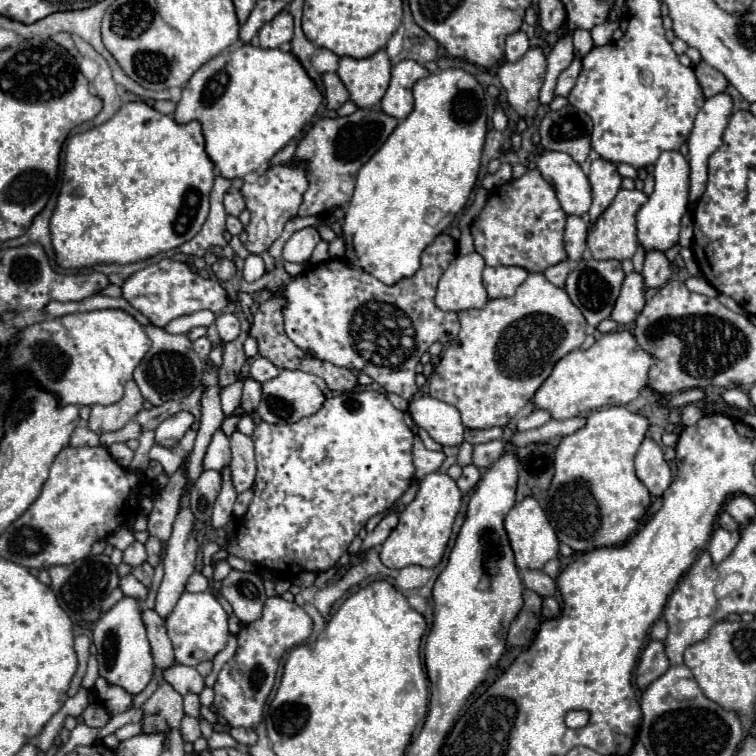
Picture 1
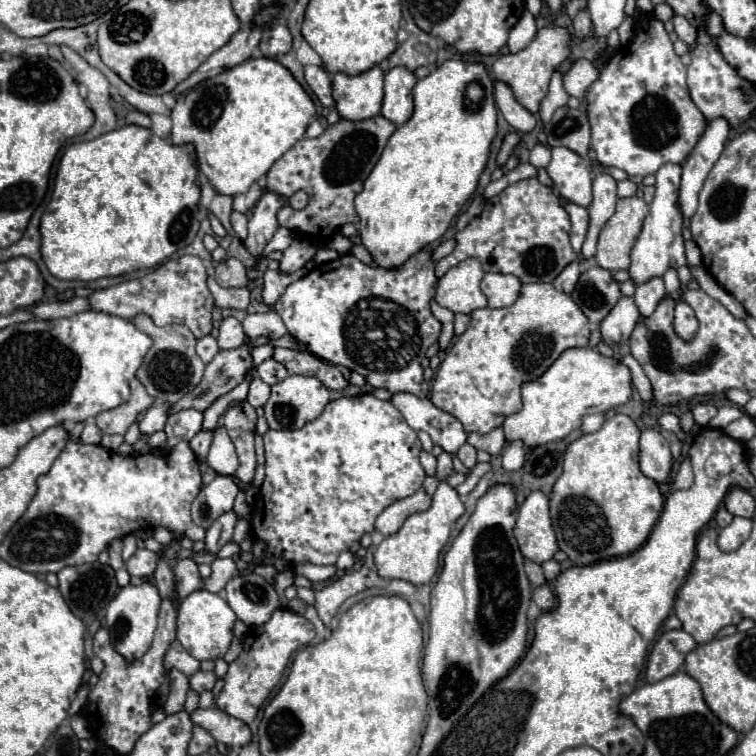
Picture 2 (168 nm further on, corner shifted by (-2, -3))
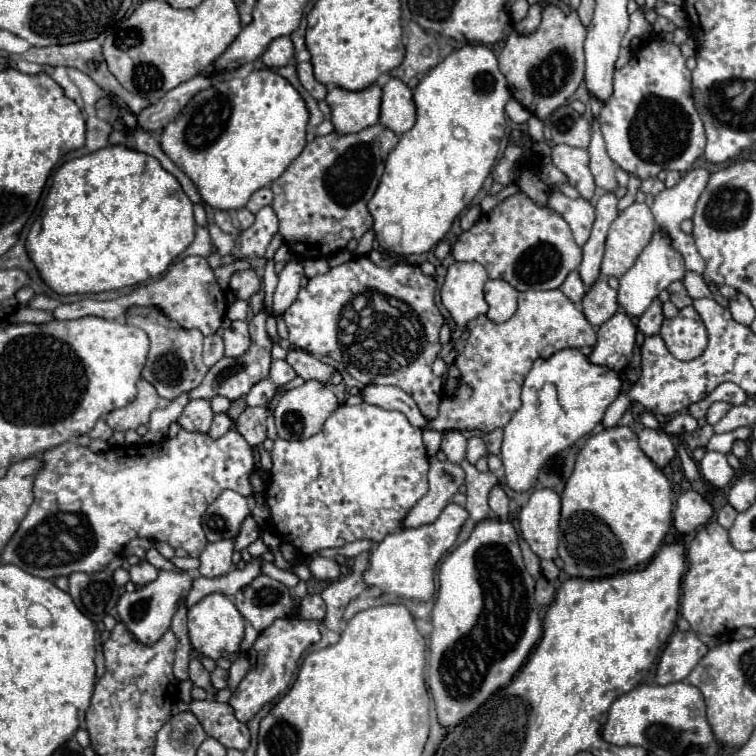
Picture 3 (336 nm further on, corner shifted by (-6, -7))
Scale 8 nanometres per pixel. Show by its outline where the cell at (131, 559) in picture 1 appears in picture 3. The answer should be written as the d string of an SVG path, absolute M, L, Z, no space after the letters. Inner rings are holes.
M142 561L130 569L130 581L140 587L146 583L152 583L156 577L158 577L158 569L154 565L150 565L148 561Z

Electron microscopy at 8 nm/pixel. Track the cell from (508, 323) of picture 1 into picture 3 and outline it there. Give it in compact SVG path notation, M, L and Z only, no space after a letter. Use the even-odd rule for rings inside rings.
M560 289L554 291L524 291L518 297L518 309L506 323L492 323L484 315L470 329L464 351L456 365L462 375L462 387L454 399L444 397L438 419L426 429L482 429L486 433L504 427L514 411L518 411L522 381L538 357L550 357L566 347L584 347L596 343L596 331L582 315L580 307L570 303Z

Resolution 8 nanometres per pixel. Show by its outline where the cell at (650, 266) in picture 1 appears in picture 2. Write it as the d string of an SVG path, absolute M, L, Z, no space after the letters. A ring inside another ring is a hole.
M652 277L646 283L638 285L636 287L636 295L634 295L638 311L642 315L650 315L664 295L666 295L666 287L664 287L664 279L662 277Z

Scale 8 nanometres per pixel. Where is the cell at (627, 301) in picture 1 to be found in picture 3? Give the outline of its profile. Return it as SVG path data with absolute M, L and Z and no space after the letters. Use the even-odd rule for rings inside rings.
M618 311L598 329L598 343L594 345L594 351L588 355L588 361L620 373L630 363L634 345L636 327L626 313Z

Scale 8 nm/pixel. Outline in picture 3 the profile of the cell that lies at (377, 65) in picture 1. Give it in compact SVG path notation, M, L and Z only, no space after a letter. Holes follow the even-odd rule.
M370 85L362 91L332 87L326 95L326 103L330 105L330 121L334 131L338 135L350 135L376 125L380 115L380 97L382 89L378 85Z

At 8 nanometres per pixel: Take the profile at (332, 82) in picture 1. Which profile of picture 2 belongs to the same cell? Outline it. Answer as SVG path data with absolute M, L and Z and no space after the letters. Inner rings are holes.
M308 65L304 67L304 77L308 81L308 85L312 87L312 91L316 93L316 97L320 99L320 103L328 109L332 109L336 103L334 103L334 97L332 97L332 81L330 81L330 75L324 67L314 67L314 65Z

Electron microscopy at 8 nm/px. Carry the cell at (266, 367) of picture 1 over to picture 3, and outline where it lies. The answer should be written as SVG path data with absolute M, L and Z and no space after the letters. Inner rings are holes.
M272 361L272 369L270 369L270 381L276 385L286 385L288 381L292 381L296 377L294 369L286 363L286 361Z

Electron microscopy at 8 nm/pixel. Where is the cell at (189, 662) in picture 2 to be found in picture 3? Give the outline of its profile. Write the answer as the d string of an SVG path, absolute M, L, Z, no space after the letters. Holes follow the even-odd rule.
M192 659L192 661L190 661L190 679L192 679L192 683L194 683L196 687L206 689L208 693L214 693L214 691L216 691L214 685L210 683L210 673L202 667L200 659Z

